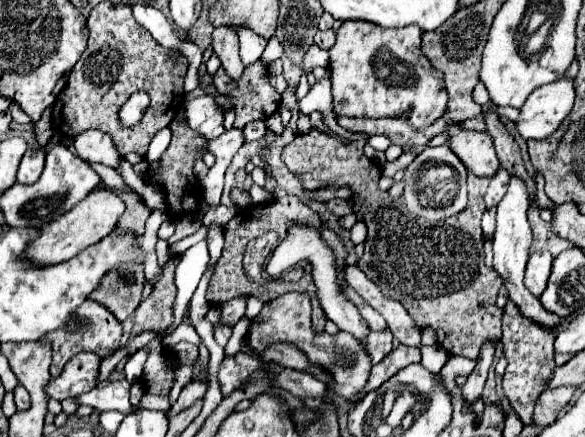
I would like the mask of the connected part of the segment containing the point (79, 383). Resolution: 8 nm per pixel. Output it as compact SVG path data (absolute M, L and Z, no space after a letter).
M81 352L73 356L65 366L63 372L57 378L51 378L45 386L45 394L55 400L65 400L79 396L83 392L89 392L97 386L97 374L99 374L101 358L93 356L91 352Z

